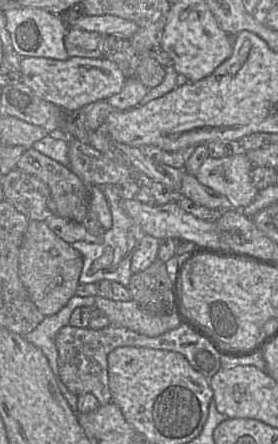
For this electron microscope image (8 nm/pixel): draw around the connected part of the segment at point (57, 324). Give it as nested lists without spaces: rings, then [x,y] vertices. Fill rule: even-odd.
[[[74,295],[59,312],[45,316],[33,331],[24,336],[29,343],[39,348],[46,356],[57,386],[74,412],[77,412],[78,396],[71,393],[60,378],[55,338],[59,330],[69,324],[70,316],[77,307],[93,306],[94,301],[95,296],[79,297]]]

